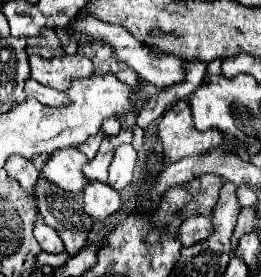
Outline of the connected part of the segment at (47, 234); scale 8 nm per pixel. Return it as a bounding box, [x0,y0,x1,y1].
[35,215,65,253]

